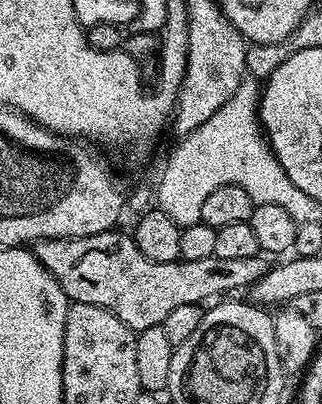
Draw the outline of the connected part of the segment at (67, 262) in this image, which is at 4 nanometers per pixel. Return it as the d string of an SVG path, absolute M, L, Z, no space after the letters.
M121 229L105 230L87 238L48 238L45 242L33 243L32 253L38 257L38 262L60 284L71 302L96 304L100 308L108 308L118 319L131 330L137 332L153 326L160 326L168 316L168 312L180 308L180 304L206 304L219 296L226 296L229 290L245 291L260 276L264 276L272 265L269 257L261 253L256 256L237 260L209 258L208 260L192 260L191 262L153 262L136 248L133 237L129 233L121 234Z

